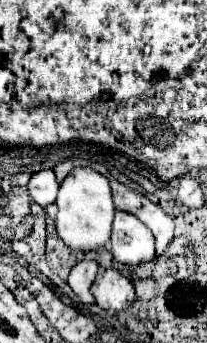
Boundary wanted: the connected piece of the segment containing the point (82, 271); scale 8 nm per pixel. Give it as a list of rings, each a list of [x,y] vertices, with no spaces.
[[[80,261],[68,275],[68,285],[72,287],[72,291],[80,297],[82,303],[86,305],[92,305],[94,303],[94,297],[90,293],[90,287],[94,283],[94,277],[96,277],[96,271],[98,271],[98,265],[96,261]]]

